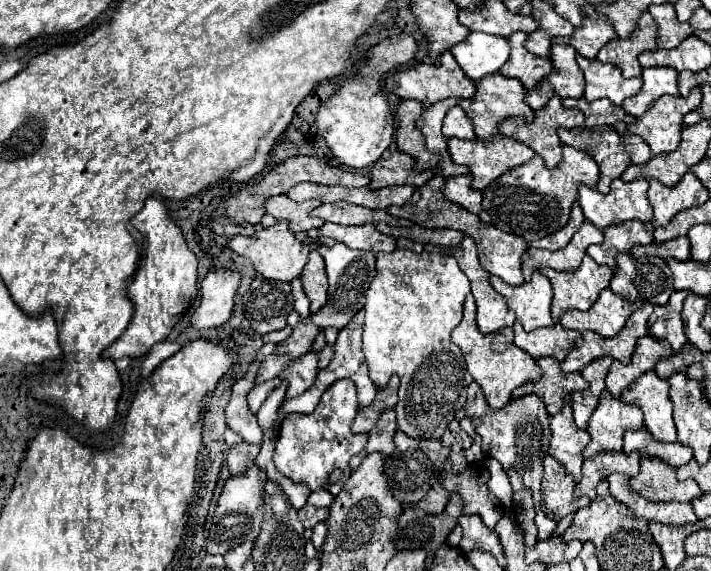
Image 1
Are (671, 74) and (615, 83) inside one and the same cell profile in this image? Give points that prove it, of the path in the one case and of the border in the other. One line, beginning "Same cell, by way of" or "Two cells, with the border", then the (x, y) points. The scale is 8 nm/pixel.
Two cells, with the border (622, 106), (622, 104), (624, 104), (624, 100), (628, 100), (628, 98), (636, 96), (637, 93), (640, 93), (643, 84), (643, 80), (641, 78)

